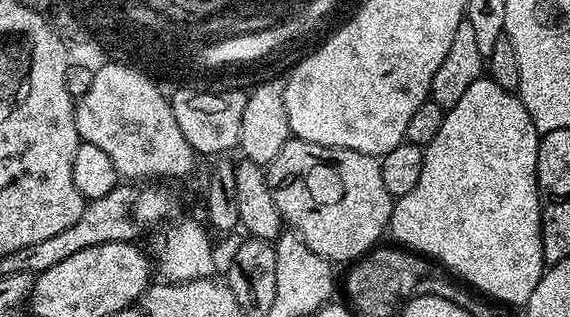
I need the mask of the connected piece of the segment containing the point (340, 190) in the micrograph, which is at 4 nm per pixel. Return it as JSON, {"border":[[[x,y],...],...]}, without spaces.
{"border":[[[292,136],[291,140],[285,143],[285,147],[281,147],[277,159],[273,159],[271,164],[266,166],[265,172],[267,174],[267,186],[271,189],[271,194],[273,195],[273,203],[277,203],[277,211],[282,215],[284,222],[302,237],[303,242],[309,247],[309,251],[317,251],[317,255],[321,255],[326,261],[332,263],[338,263],[338,261],[347,261],[346,263],[357,262],[364,254],[370,252],[384,240],[382,239],[383,233],[385,237],[391,224],[393,198],[389,195],[389,191],[385,191],[385,182],[381,179],[381,167],[376,158],[364,153],[358,153],[352,149],[325,147],[324,145],[309,143],[305,139]]]}

